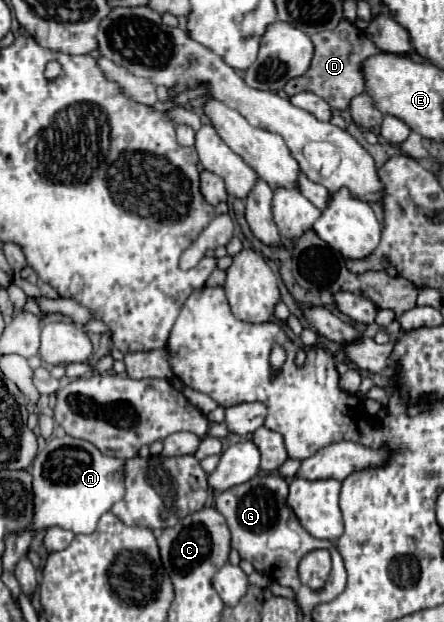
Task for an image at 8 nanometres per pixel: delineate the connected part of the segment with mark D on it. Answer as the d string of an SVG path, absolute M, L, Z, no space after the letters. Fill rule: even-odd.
M343 19L331 31L321 31L321 33L311 35L311 41L313 41L313 47L315 47L313 61L303 75L291 79L285 85L285 93L291 97L291 95L301 93L301 91L311 91L317 97L325 99L333 111L343 111L343 109L349 107L349 101L355 95L365 91L361 61L367 59L369 55L379 53L379 49L375 47L375 43L371 43L371 39L367 39L367 35L363 35L361 29L357 29L347 19Z

